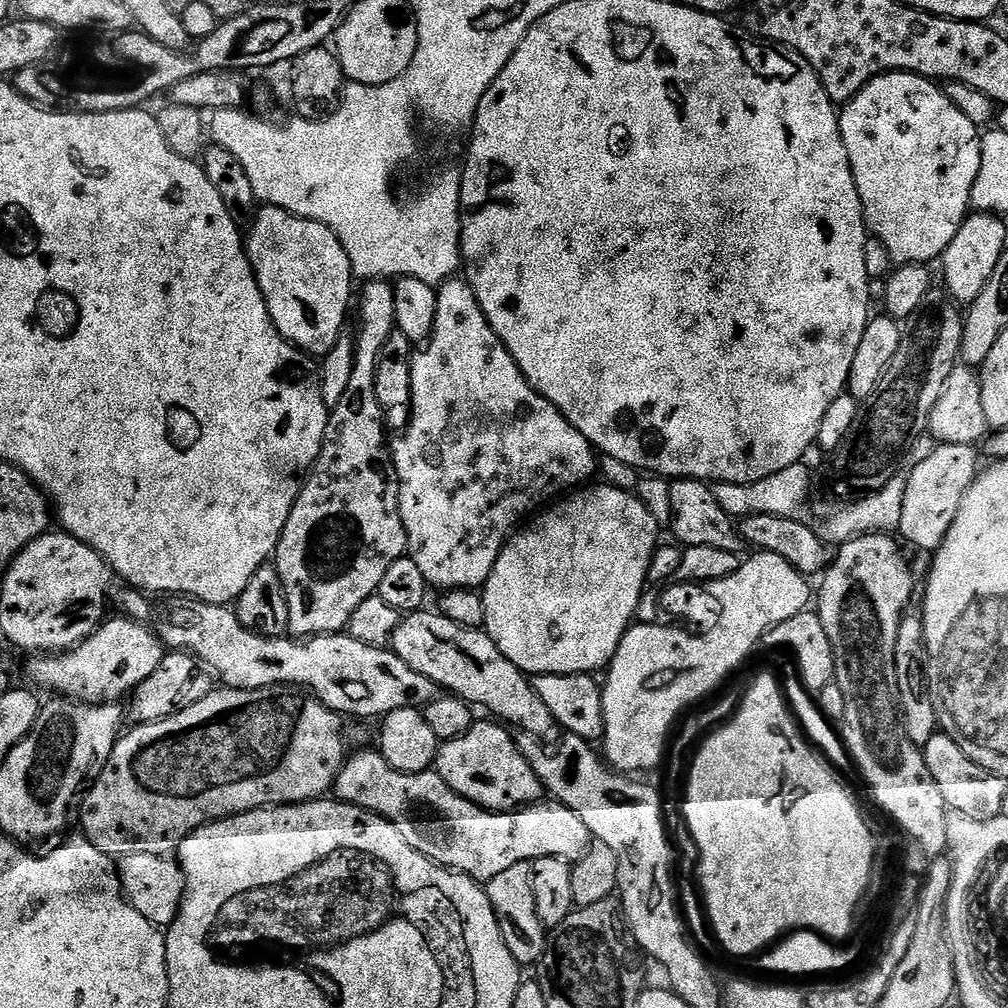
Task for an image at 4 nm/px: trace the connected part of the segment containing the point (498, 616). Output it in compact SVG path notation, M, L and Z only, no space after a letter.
M607 482L599 483L581 487L569 495L572 496L569 500L561 499L559 502L545 507L539 514L533 515L519 531L508 537L508 543L504 545L504 549L494 562L494 570L490 570L490 578L484 583L482 589L484 598L483 631L487 632L489 638L498 646L498 650L502 650L506 659L514 662L514 666L518 666L525 674L545 676L546 674L574 674L575 672L599 673L600 667L601 671L605 666L611 664L612 655L618 650L622 638L636 620L640 600L646 594L650 562L654 558L658 541L661 539L661 537L659 538L660 524L656 521L655 514L638 497L632 496L636 494L623 488L616 488Z

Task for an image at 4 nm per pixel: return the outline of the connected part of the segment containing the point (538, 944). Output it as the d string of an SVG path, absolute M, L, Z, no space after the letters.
M531 863L510 866L510 870L502 870L502 874L497 874L492 880L487 881L486 891L490 898L490 906L498 918L502 938L506 938L506 946L510 954L514 954L517 964L539 965L544 959L544 951L548 949L549 933L542 918L538 918L538 905L534 903Z

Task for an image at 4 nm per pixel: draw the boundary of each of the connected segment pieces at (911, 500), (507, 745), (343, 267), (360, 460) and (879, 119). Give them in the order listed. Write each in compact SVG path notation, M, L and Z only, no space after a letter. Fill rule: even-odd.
M948 443L935 445L929 456L913 465L908 472L906 493L902 502L902 519L898 532L920 550L935 552L956 517L958 506L980 472L979 453L973 445Z
M488 720L473 723L466 734L443 741L436 754L434 771L458 795L489 812L510 812L537 803L542 796L540 779L520 753L515 739L511 735L508 737L509 729Z
M264 206L247 229L246 251L276 329L309 357L330 354L345 331L348 303L354 300L352 267L342 242L318 222Z
M370 280L359 289L358 304L360 300L360 317L356 320L356 332L354 339L356 349L354 350L354 370L346 394L342 394L342 402L331 409L328 413L328 425L324 435L324 445L318 454L316 464L312 467L311 475L305 479L304 486L300 490L300 497L296 500L294 510L290 510L290 518L286 518L286 526L282 530L282 538L278 542L274 553L274 563L278 570L278 578L282 580L282 590L288 607L288 632L296 638L311 638L313 636L331 636L340 634L347 629L350 618L366 598L377 595L382 577L386 570L398 562L398 558L406 555L408 550L408 539L406 530L402 526L402 514L400 513L400 483L396 477L396 467L392 461L392 450L390 447L390 432L382 418L382 406L378 406L378 394L375 393L374 376L378 374L378 356L382 354L382 346L386 346L386 338L396 331L396 319L394 318L394 290L392 284L387 280Z
M888 72L884 76L874 78L855 98L843 105L839 117L842 142L846 146L846 154L850 158L850 166L858 186L867 231L875 239L880 240L882 246L886 246L886 250L890 250L893 265L922 264L928 266L931 265L931 260L939 261L943 257L946 246L950 246L950 242L954 242L958 230L964 225L970 212L974 182L978 178L978 170L982 166L982 154L980 153L982 136L978 131L978 126L974 122L970 122L970 118L966 118L966 114L962 114L962 110L958 110L958 106L954 106L954 102L950 102L947 91L939 83L909 72Z

